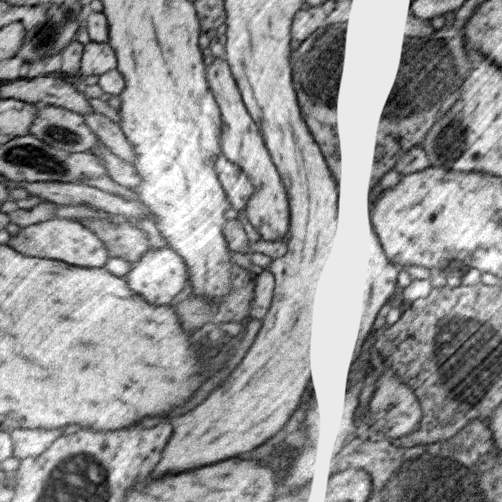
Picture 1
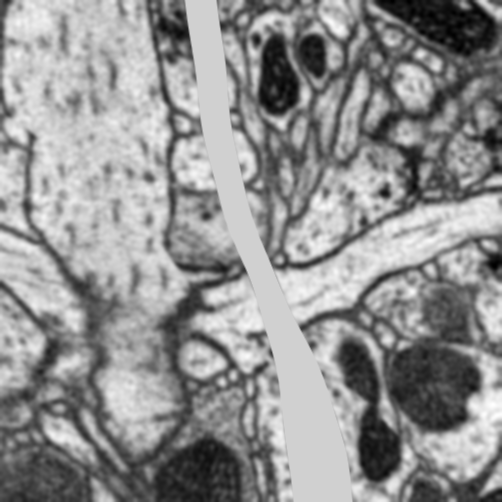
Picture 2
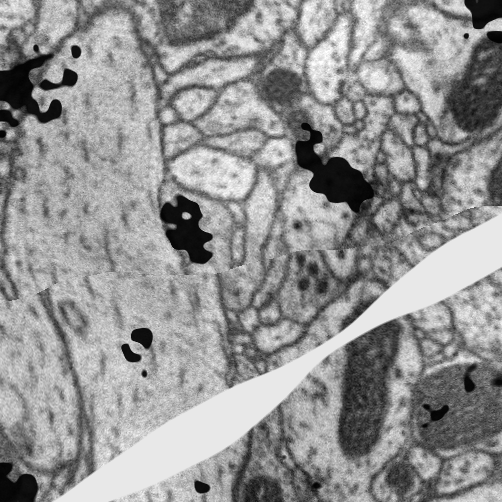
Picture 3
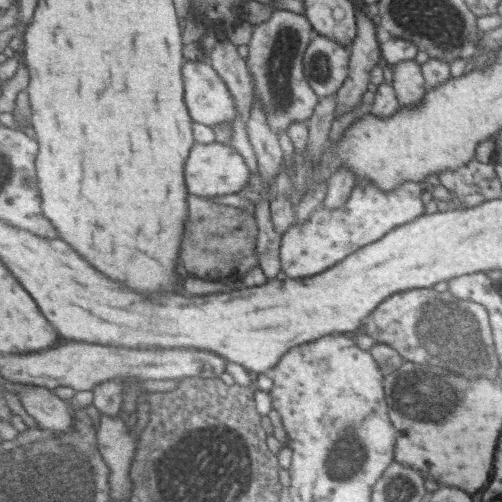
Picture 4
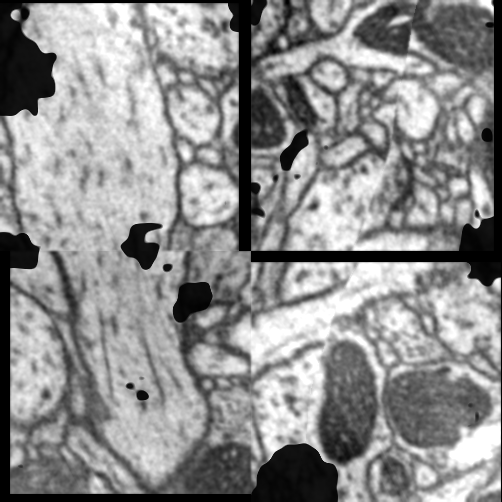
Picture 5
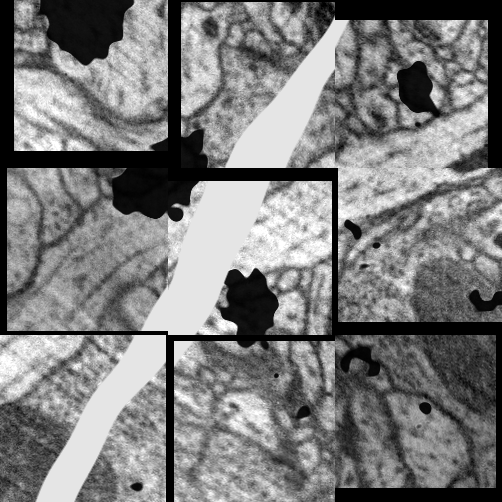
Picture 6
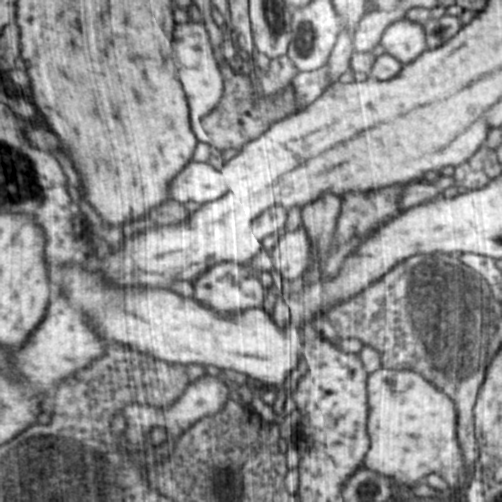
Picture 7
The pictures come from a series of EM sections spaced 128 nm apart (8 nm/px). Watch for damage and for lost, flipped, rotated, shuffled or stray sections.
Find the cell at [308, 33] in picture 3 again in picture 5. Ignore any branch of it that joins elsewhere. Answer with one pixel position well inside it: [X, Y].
[330, 7]

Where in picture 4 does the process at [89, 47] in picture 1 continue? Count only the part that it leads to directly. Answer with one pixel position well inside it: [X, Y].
[412, 88]

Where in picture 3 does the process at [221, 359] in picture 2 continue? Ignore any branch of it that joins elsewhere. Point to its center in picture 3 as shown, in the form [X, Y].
[268, 340]

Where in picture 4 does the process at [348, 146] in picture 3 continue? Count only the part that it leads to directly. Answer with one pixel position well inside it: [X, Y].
[327, 237]

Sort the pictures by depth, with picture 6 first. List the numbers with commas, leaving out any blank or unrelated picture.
6, 7, 1, 4, 2, 5, 3

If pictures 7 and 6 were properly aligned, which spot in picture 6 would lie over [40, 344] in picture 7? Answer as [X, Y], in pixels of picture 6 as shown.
[30, 315]

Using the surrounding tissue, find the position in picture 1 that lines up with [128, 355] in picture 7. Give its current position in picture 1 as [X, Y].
[300, 399]

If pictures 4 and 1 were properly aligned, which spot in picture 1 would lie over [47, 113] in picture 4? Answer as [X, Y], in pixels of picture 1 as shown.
[42, 414]

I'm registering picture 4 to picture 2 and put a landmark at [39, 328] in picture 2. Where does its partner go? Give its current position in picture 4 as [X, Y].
[47, 327]

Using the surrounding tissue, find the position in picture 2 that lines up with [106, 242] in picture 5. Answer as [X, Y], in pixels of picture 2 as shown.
[123, 229]

